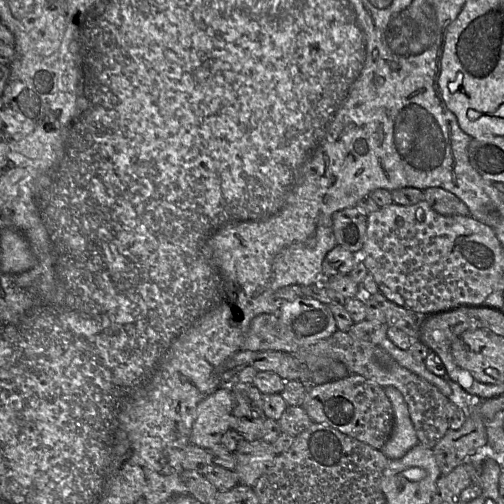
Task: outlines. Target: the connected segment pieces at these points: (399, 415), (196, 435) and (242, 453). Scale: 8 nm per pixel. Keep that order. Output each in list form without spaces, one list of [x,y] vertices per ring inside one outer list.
[[[386,386],[383,389],[392,405],[394,424],[390,437],[381,451],[389,460],[400,459],[417,445],[419,440],[401,392],[393,386]]]
[[[221,386],[198,405],[195,420],[190,436],[190,443],[204,449],[210,449],[216,444],[221,444],[223,435],[230,428],[230,419],[233,410],[233,395],[229,386]]]
[[[263,440],[243,441],[234,452],[236,459],[235,472],[239,484],[254,487],[257,480],[271,468],[276,454],[273,446]]]

